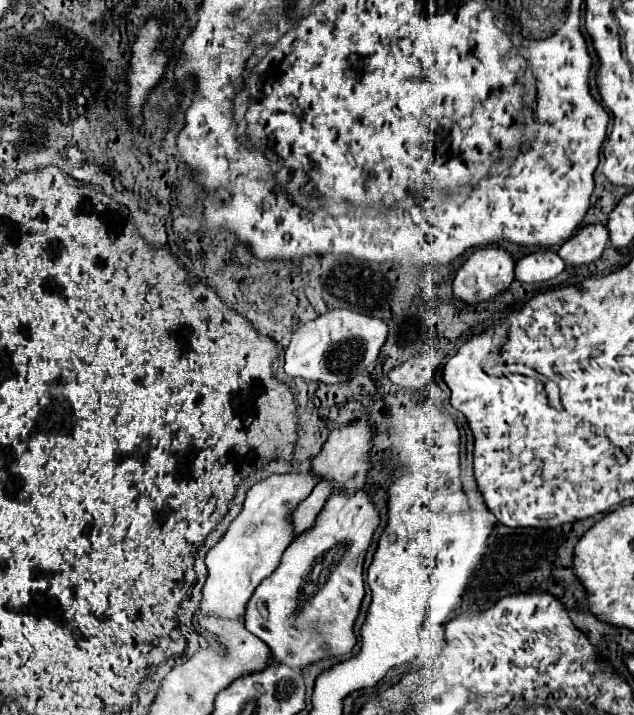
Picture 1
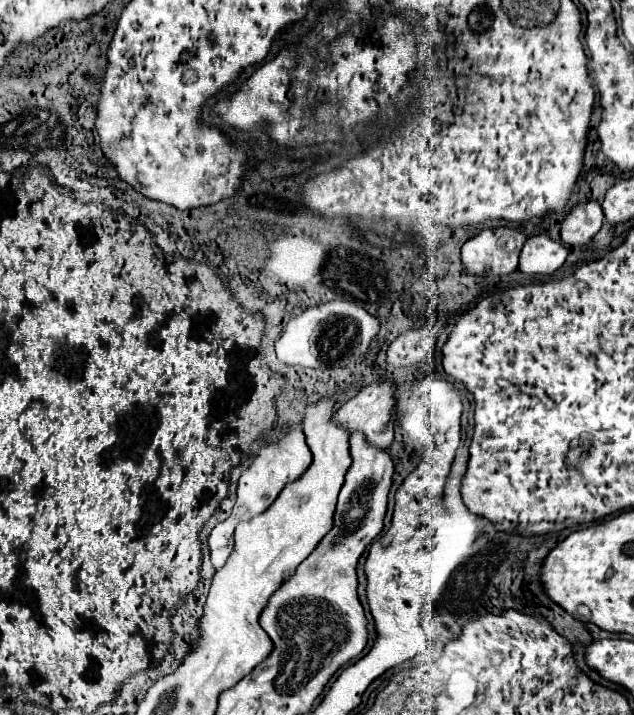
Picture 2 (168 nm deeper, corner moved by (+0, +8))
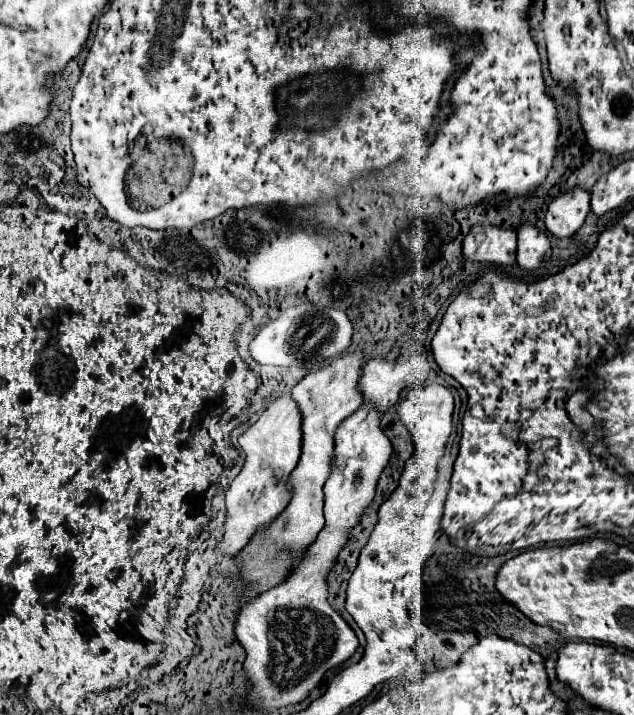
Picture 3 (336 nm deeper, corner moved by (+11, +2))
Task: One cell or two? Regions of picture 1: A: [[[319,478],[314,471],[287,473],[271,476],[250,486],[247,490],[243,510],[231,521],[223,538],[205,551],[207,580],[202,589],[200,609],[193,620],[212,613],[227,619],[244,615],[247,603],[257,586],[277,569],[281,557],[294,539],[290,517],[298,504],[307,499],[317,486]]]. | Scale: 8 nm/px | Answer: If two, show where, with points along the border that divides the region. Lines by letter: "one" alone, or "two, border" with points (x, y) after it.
A: one

